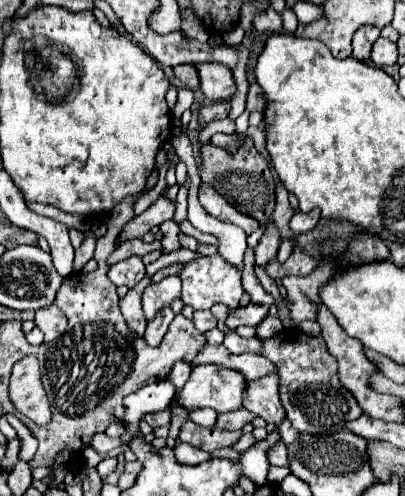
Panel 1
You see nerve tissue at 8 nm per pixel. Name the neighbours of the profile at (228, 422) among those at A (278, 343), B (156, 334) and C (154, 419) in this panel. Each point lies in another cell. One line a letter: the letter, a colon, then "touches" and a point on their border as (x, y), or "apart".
A: apart
B: apart
C: apart

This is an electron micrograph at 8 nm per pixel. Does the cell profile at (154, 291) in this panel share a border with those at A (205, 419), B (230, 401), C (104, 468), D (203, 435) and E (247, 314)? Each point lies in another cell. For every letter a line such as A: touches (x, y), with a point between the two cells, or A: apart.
A: apart
B: apart
C: apart
D: apart
E: apart

